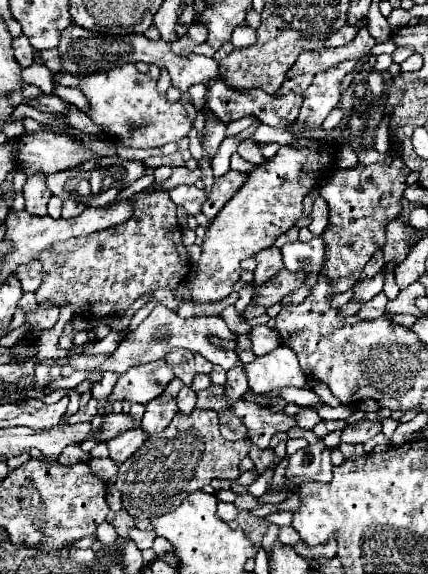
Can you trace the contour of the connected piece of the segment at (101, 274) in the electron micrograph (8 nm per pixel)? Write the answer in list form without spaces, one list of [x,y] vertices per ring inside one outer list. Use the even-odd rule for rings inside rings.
[[[153,191],[153,195],[137,193],[137,211],[121,227],[55,243],[47,253],[41,253],[43,283],[35,291],[35,297],[39,303],[53,301],[53,305],[67,301],[77,315],[105,317],[117,315],[145,293],[157,289],[175,291],[189,273],[189,255],[177,237],[177,229],[177,207],[169,191]],[[55,253],[65,255],[63,267],[51,261]]]

